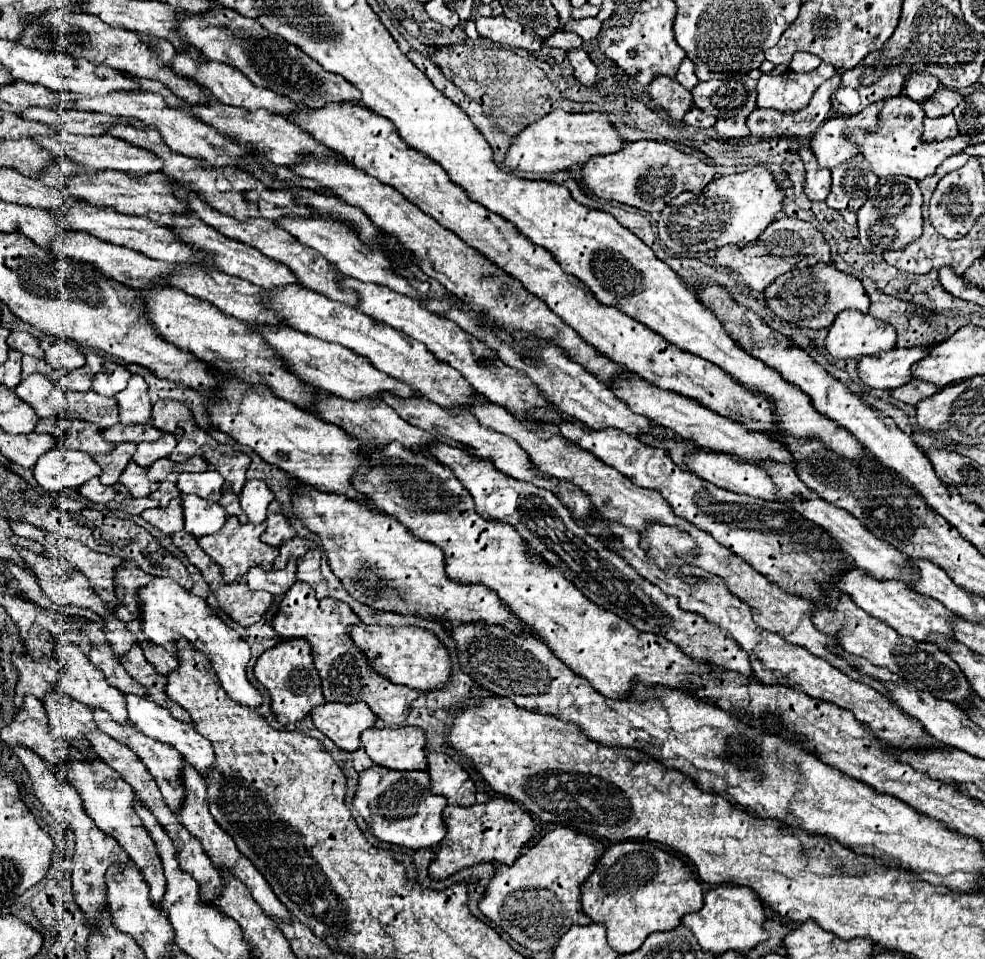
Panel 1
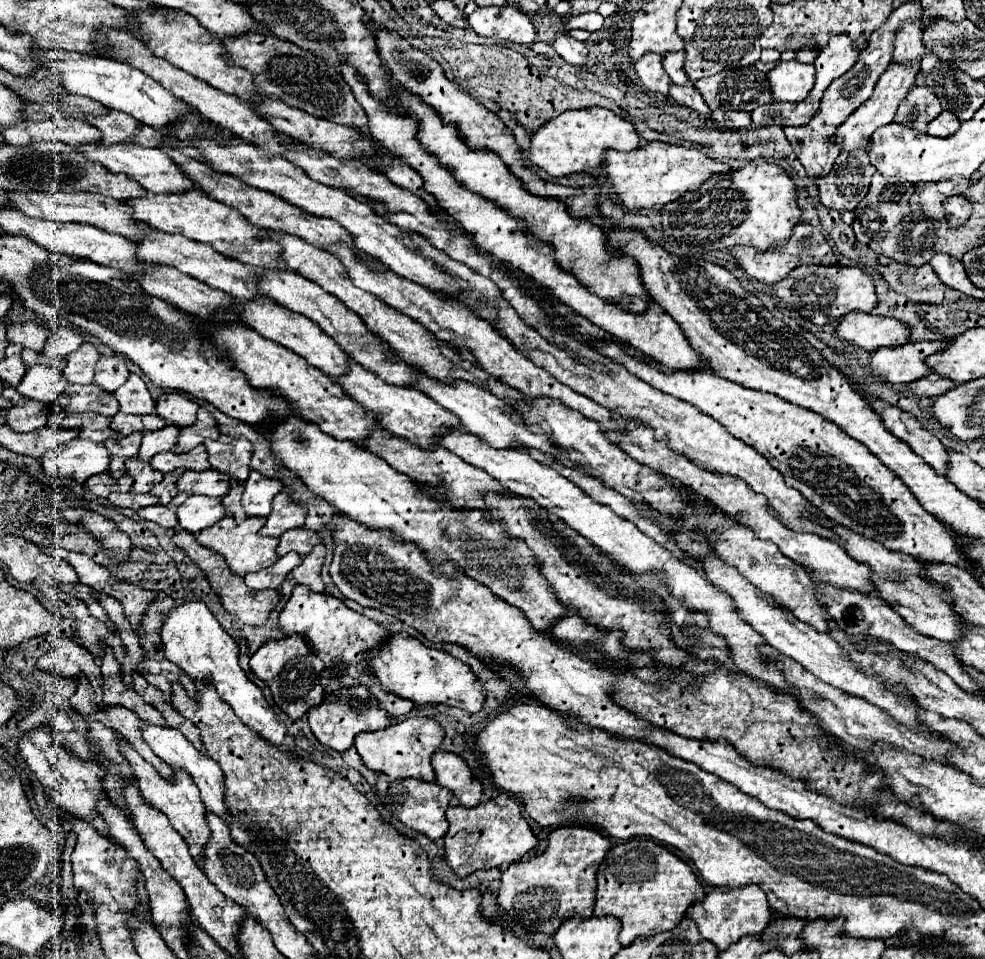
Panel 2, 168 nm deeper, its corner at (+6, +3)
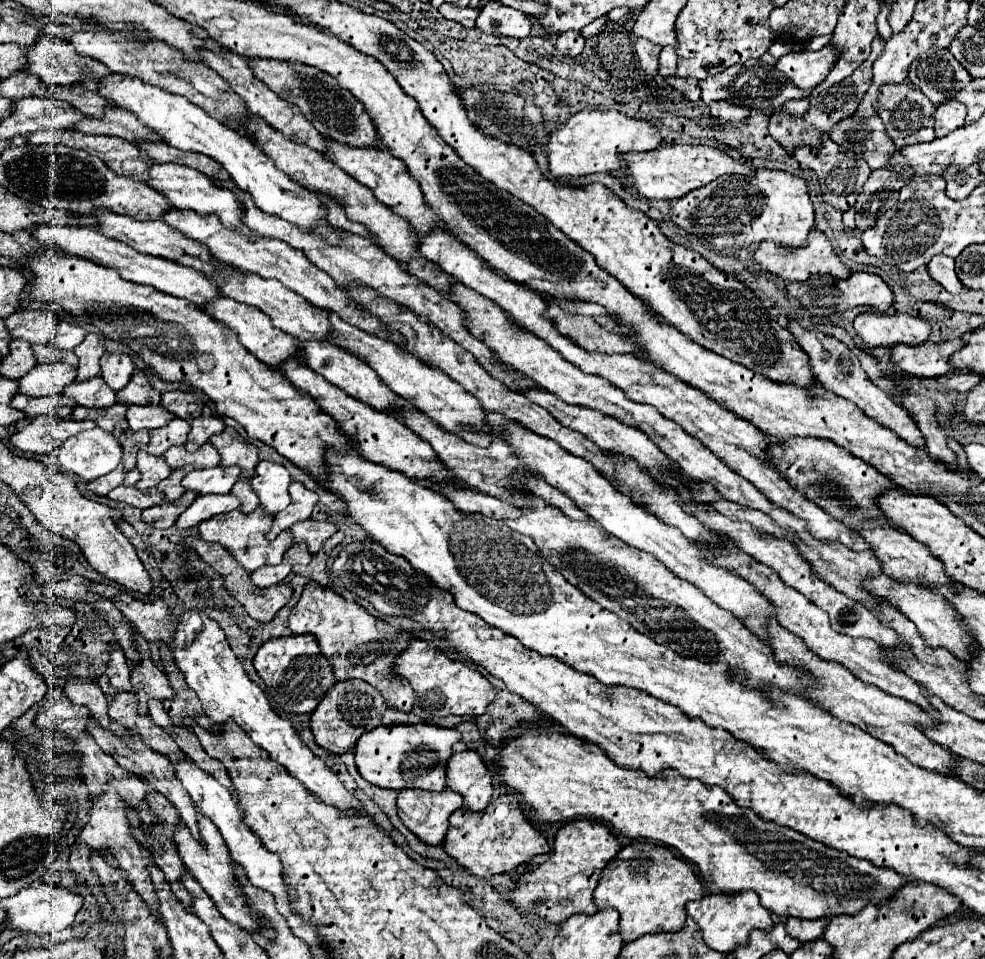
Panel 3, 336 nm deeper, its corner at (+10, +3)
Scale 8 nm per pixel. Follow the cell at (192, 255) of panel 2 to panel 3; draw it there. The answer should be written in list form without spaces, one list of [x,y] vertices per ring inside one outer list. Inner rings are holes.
[[[236,269],[216,271],[210,279],[212,279],[214,285],[220,287],[220,291],[226,297],[260,309],[262,313],[266,313],[272,319],[276,329],[280,329],[280,331],[284,331],[284,333],[288,333],[288,335],[292,335],[300,341],[326,341],[332,333],[330,323],[328,323],[328,313],[324,309],[310,305],[304,297],[292,293],[290,289],[286,289],[276,279],[262,279],[254,273],[242,273],[242,271],[236,271]]]

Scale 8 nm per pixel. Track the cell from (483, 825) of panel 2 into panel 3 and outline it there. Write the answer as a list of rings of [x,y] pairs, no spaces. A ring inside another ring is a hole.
[[[500,795],[484,811],[458,809],[450,815],[450,827],[444,839],[444,851],[454,857],[472,875],[490,879],[492,875],[510,873],[518,865],[528,863],[532,857],[548,853],[550,845],[546,835],[524,817],[518,795]]]

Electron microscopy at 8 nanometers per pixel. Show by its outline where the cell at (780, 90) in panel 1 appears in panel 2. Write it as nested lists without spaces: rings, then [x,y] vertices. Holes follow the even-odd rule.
[[[778,61],[776,67],[768,73],[770,93],[774,101],[804,101],[814,85],[814,75],[814,65],[804,65],[798,61]]]

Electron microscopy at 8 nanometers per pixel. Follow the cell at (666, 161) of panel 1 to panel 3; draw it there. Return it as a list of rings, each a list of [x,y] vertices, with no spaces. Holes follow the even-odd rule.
[[[668,145],[644,153],[620,155],[630,167],[630,181],[646,199],[680,199],[686,193],[708,185],[722,175],[746,175],[750,169],[734,161],[728,153],[722,153],[708,145]]]

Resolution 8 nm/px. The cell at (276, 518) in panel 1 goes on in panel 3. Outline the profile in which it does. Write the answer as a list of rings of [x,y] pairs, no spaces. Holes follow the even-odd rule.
[[[298,481],[290,483],[290,497],[292,497],[292,503],[284,511],[274,515],[274,525],[268,533],[268,537],[278,537],[284,529],[290,529],[294,523],[310,519],[310,513],[314,509],[314,505],[318,503],[318,495],[314,491],[308,491]]]

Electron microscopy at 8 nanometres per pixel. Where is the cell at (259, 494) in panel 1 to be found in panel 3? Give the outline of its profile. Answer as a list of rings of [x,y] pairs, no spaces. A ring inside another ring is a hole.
[[[260,461],[256,467],[256,475],[252,477],[250,483],[260,497],[260,507],[276,515],[278,511],[286,509],[290,503],[290,495],[288,495],[290,481],[292,479],[286,467],[272,461]]]

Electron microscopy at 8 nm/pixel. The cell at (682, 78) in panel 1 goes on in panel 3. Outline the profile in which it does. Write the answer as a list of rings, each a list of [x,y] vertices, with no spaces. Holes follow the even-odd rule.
[[[662,47],[660,59],[658,59],[658,73],[662,77],[676,75],[676,49],[674,47]]]

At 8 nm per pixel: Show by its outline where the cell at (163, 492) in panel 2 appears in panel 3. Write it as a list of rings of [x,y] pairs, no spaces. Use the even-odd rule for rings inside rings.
[[[184,467],[182,469],[176,469],[176,471],[172,471],[172,475],[168,477],[168,479],[164,479],[162,483],[160,483],[160,491],[162,493],[166,493],[166,501],[176,501],[182,493],[184,493],[184,487],[180,485],[180,481],[182,481],[182,477],[186,475],[188,471],[184,471]]]

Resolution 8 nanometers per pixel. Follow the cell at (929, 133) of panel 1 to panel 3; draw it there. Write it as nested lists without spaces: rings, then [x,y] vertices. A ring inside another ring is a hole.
[[[950,99],[950,101],[940,103],[934,113],[936,137],[944,137],[950,131],[958,129],[964,123],[964,119],[966,119],[966,105],[962,101]]]

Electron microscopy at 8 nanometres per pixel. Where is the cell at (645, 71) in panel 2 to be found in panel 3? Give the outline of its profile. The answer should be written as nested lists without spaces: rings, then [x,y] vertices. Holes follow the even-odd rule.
[[[638,39],[636,41],[636,55],[640,61],[640,67],[646,75],[658,75],[658,55],[660,55],[660,45],[648,41],[648,39]]]

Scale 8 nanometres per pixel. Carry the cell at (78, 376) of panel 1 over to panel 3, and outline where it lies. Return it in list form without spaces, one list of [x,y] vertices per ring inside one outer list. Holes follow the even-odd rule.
[[[94,333],[86,335],[86,339],[74,349],[78,357],[78,381],[84,381],[88,377],[96,377],[100,373],[100,357],[104,355],[104,345],[102,339]]]

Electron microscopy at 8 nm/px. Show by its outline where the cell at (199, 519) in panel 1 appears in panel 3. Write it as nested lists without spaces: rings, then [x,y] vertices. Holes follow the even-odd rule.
[[[230,493],[228,495],[198,495],[196,501],[178,517],[176,525],[190,529],[218,513],[226,513],[236,507],[240,507],[240,501]]]

